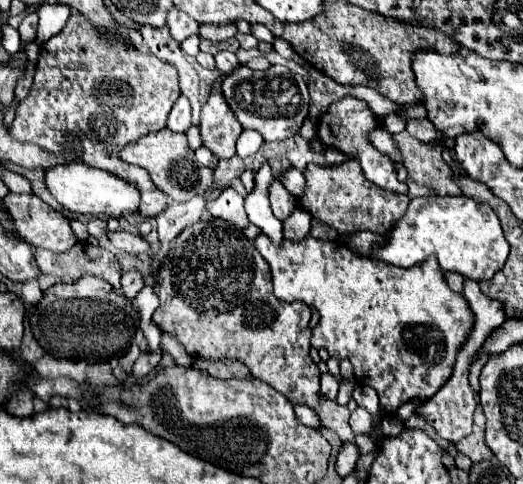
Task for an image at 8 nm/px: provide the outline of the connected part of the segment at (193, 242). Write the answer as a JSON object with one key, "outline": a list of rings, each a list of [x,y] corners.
{"outline":[[[206,217],[182,229],[172,241],[170,253],[156,273],[154,293],[160,299],[160,307],[154,311],[152,321],[160,327],[160,331],[174,335],[192,359],[240,361],[256,379],[264,379],[264,383],[280,391],[292,403],[308,405],[314,413],[318,413],[320,371],[310,357],[312,311],[306,303],[286,303],[272,295],[272,275],[268,271],[268,263],[264,263],[254,243],[246,239],[240,229],[214,217]]]}

